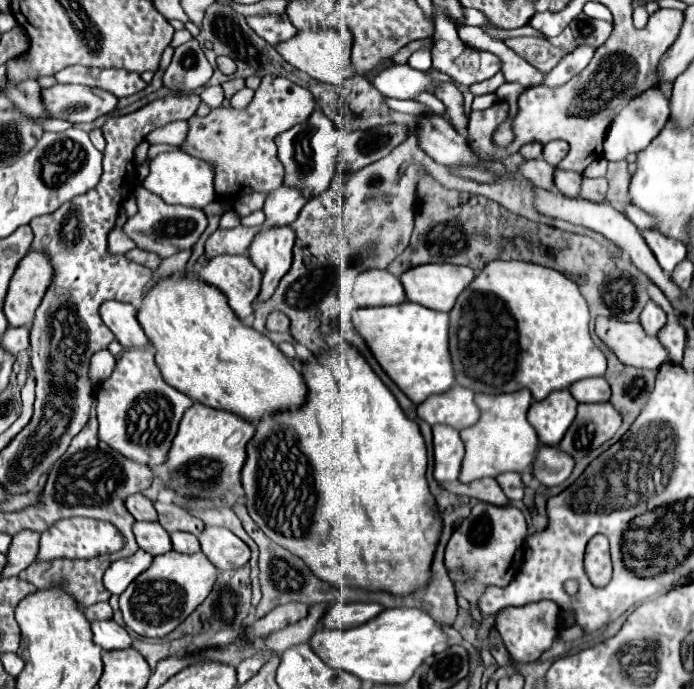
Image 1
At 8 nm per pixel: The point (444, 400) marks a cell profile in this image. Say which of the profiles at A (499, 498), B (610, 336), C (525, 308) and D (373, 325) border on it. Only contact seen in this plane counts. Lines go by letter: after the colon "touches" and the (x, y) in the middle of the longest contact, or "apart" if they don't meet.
A: apart
B: apart
C: touches (466, 387)
D: touches (435, 394)

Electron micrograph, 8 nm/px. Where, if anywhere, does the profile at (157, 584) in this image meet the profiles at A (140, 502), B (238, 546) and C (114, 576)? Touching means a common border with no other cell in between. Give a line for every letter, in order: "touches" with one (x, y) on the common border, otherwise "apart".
A: apart
B: touches (209, 561)
C: touches (138, 576)

